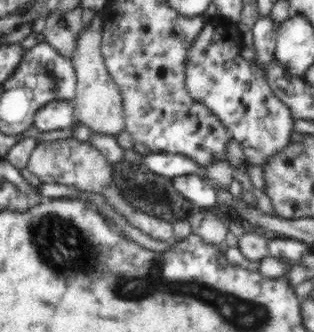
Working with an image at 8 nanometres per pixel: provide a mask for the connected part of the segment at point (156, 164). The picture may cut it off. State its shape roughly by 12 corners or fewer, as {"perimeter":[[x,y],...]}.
{"perimeter":[[146,153],[140,165],[171,180],[204,168],[188,157]]}

